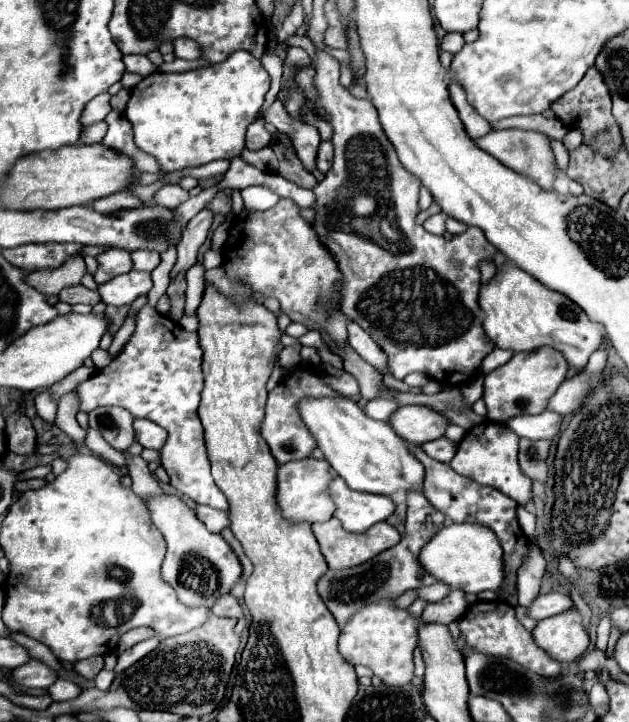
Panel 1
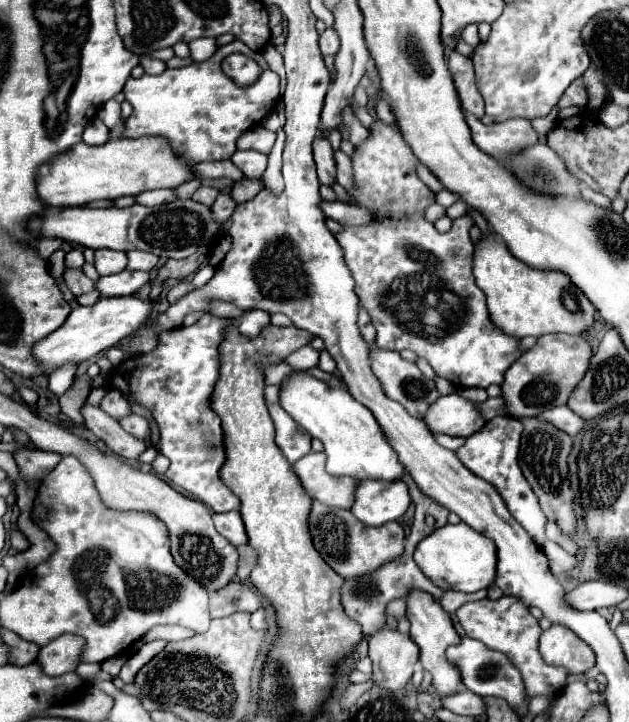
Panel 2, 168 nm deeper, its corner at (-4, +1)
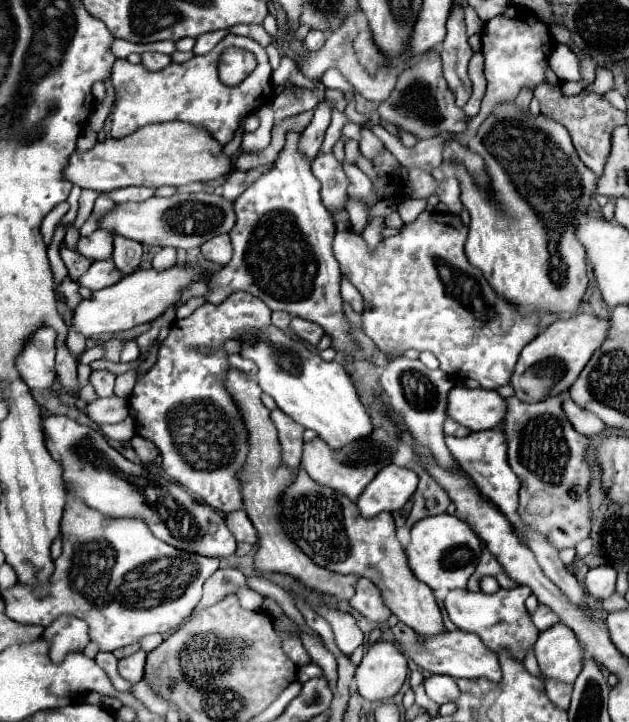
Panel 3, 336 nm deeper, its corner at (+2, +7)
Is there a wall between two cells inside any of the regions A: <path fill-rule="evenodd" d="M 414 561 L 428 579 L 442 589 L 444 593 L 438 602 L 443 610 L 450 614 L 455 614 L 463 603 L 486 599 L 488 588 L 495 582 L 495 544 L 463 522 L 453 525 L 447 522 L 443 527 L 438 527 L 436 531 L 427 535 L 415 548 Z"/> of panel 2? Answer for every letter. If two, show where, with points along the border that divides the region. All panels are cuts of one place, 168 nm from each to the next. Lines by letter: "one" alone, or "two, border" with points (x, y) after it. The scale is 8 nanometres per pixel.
A: two, border (487, 590), (480, 588), (475, 592), (462, 592), (452, 589), (443, 591)

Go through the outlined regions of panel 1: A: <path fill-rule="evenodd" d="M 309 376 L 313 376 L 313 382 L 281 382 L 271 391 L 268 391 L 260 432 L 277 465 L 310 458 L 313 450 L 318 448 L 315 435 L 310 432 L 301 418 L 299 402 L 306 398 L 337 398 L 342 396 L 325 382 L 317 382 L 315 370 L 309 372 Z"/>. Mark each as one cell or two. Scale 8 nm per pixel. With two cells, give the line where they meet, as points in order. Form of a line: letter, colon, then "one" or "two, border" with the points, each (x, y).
A: one

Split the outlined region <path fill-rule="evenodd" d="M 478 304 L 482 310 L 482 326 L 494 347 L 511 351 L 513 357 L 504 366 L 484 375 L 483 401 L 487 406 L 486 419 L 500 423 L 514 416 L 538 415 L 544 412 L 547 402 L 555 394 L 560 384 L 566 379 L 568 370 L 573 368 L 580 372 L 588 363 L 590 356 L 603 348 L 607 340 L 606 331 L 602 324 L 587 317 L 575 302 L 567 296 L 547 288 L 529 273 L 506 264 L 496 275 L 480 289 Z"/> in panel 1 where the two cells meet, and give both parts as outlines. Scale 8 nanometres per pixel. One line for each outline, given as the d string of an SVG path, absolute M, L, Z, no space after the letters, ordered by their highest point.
M506 264L496 275L480 289L478 304L482 310L482 326L494 347L511 351L511 353L538 351L542 347L551 347L564 356L568 368L580 372L588 363L590 356L600 348L603 348L607 340L606 331L602 324L594 322L587 317L575 302L568 300L567 296L547 288L529 273L516 268L515 265Z
M542 347L538 351L513 353L504 366L484 375L483 401L487 406L486 419L500 423L514 416L538 415L544 412L547 402L566 379L568 364L559 351Z

